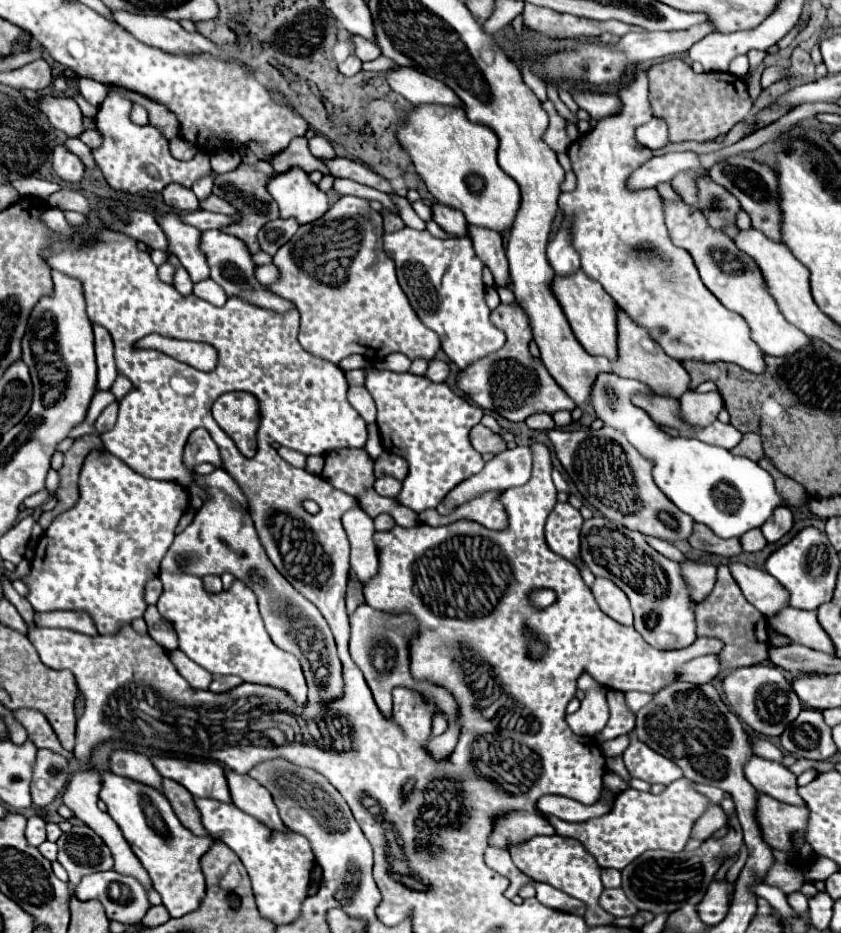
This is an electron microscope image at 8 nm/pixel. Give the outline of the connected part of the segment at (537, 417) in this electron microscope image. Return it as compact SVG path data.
M534 413L526 419L526 425L530 429L554 429L556 425L552 423L552 415L548 413Z

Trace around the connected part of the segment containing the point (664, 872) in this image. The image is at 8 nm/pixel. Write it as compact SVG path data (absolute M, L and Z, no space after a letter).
M726 797L720 807L728 815L728 835L724 839L710 838L704 841L696 851L680 851L680 853L666 853L666 851L646 851L628 867L622 869L622 891L626 897L640 909L650 911L654 915L676 911L682 903L698 905L708 889L710 881L714 879L716 871L720 869L720 861L738 853L742 847L742 827L736 819L736 807L732 797Z

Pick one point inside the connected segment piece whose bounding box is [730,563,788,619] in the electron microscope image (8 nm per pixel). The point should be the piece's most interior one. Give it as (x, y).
(761, 589)

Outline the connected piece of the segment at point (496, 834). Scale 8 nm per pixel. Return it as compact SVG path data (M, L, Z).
M512 811L502 815L494 823L494 831L490 837L490 845L498 849L506 849L516 843L526 843L536 835L554 835L554 827L548 823L546 817L526 813L526 811Z

